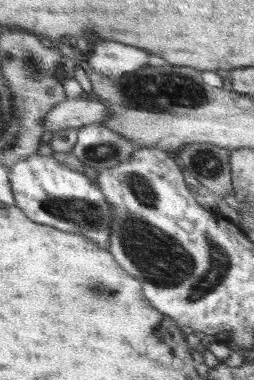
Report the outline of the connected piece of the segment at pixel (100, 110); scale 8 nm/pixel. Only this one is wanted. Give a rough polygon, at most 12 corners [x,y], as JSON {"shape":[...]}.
{"shape":[[95,93],[65,99],[44,116],[44,131],[106,121],[108,103]]}

